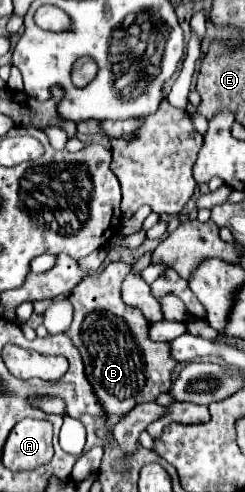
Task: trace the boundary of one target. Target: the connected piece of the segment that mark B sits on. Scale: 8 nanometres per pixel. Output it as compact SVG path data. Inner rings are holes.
M109 263L101 273L83 279L67 297L75 311L73 323L69 325L65 335L79 349L85 363L85 373L89 375L89 381L93 383L97 397L101 399L101 403L105 403L105 411L109 411L109 415L113 415L115 419L125 417L135 405L155 401L161 393L167 393L171 389L171 373L177 365L177 361L171 357L171 345L151 341L149 321L145 319L145 315L137 307L131 307L121 299L121 283L129 271L129 263Z

